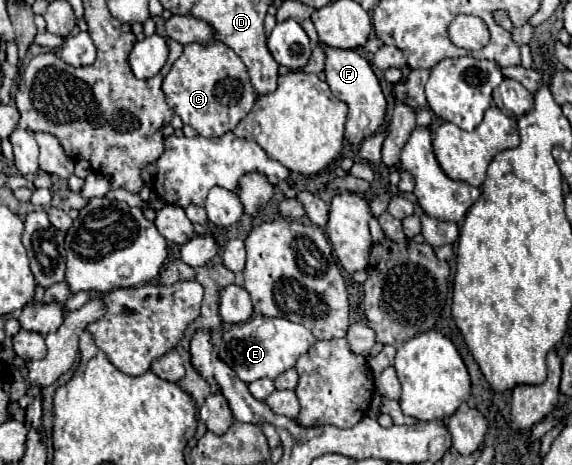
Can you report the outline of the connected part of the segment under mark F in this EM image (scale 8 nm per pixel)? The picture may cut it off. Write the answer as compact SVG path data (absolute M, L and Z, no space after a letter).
M324 44L324 54L326 54L326 68L324 68L326 82L332 94L336 94L350 108L348 120L346 120L346 140L350 144L360 144L364 136L370 136L382 126L384 114L386 114L386 98L382 94L376 74L372 72L370 62L364 56L360 56L360 52L332 48Z

